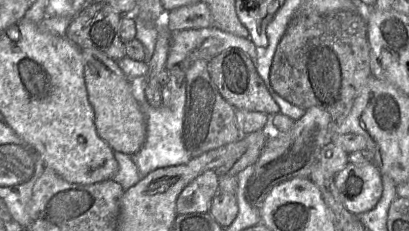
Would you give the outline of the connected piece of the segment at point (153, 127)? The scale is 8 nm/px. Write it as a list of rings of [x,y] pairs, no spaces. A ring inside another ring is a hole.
[[[139,76],[129,80],[132,93],[147,119],[146,141],[139,152],[131,155],[141,176],[144,177],[159,168],[187,164],[192,157],[183,142],[183,125],[187,99],[186,85],[180,86],[174,103],[171,106],[162,104],[159,107],[153,107],[145,96],[145,89],[148,83],[147,76]]]

